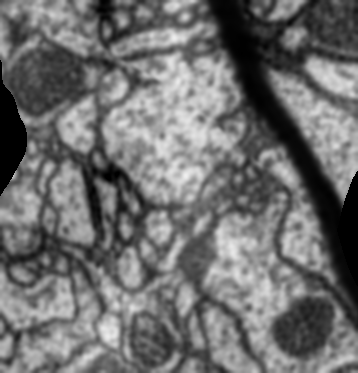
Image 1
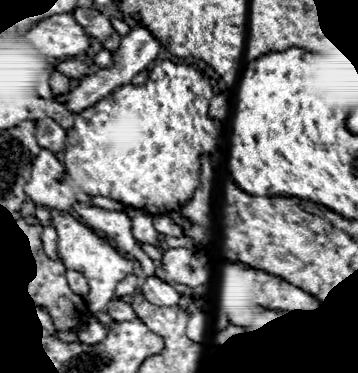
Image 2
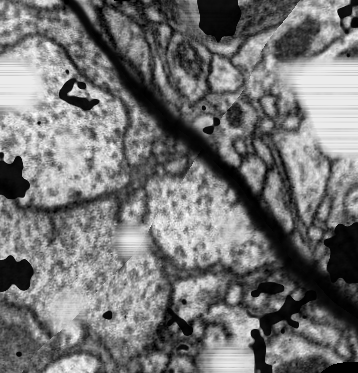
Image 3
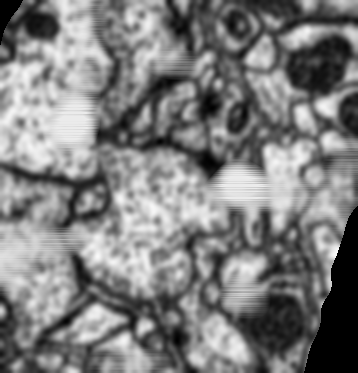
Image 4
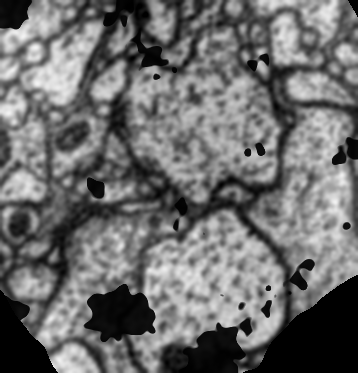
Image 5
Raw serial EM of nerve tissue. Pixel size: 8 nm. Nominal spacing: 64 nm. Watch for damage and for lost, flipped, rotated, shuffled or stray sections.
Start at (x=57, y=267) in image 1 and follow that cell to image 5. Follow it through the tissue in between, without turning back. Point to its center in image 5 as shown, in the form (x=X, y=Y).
(x=12, y=107)

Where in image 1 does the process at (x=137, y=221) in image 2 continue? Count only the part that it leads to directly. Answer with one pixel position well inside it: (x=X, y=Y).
(x=124, y=230)

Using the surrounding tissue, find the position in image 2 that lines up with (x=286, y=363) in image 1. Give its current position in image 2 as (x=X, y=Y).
(x=324, y=275)

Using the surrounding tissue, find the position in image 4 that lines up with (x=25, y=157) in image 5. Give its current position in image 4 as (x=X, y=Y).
(x=265, y=79)

